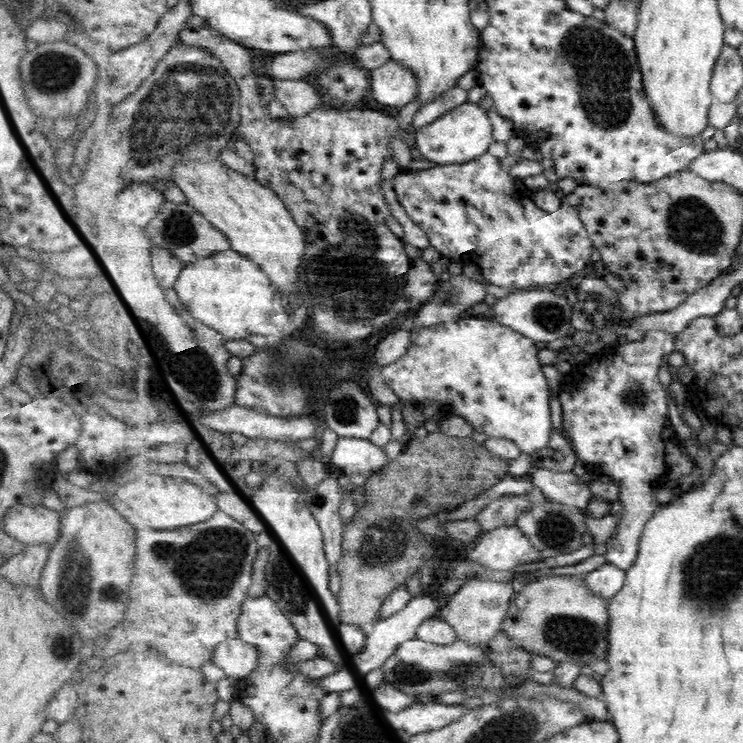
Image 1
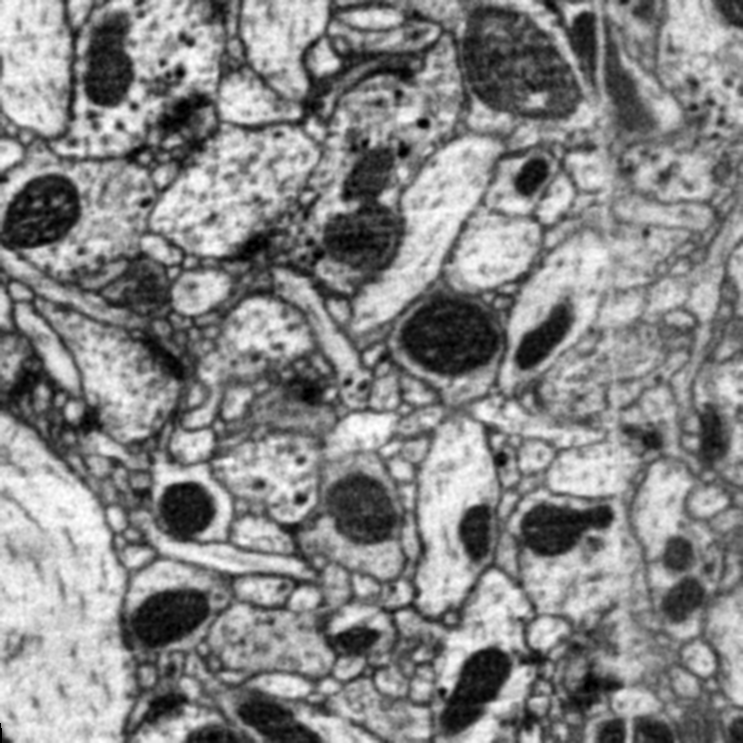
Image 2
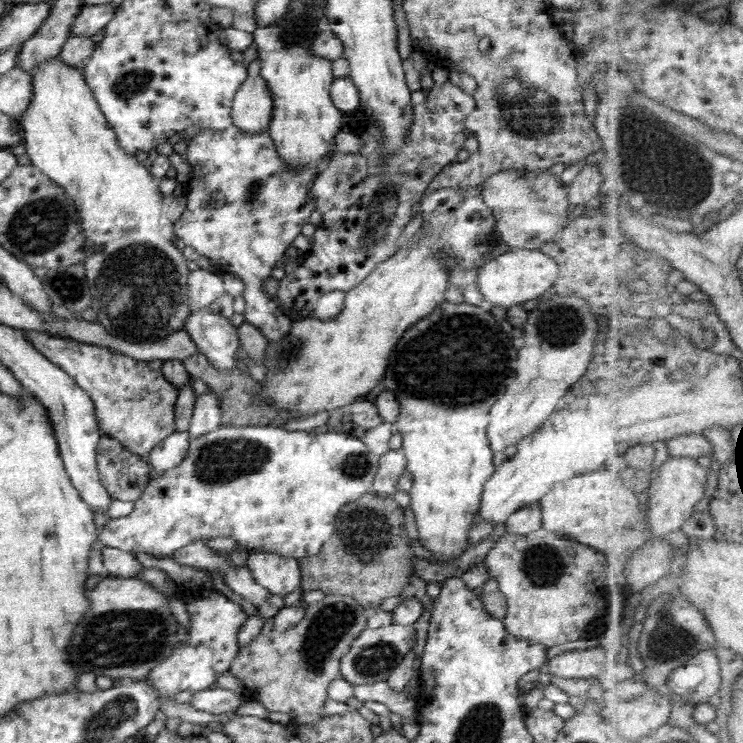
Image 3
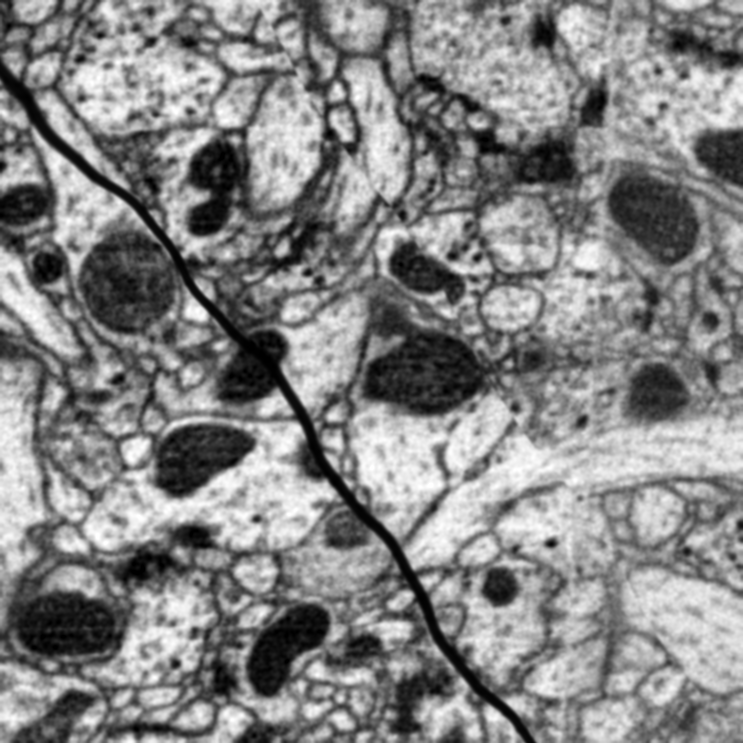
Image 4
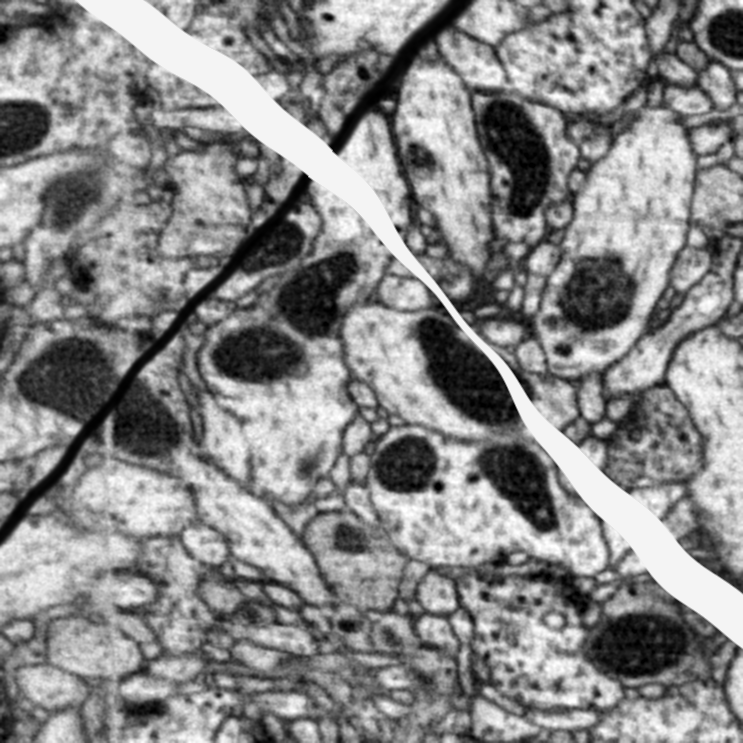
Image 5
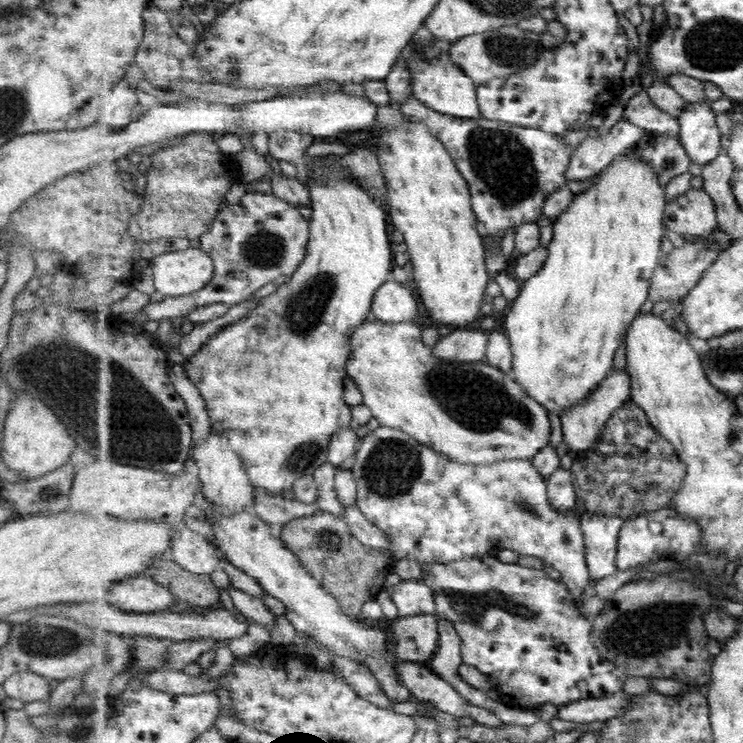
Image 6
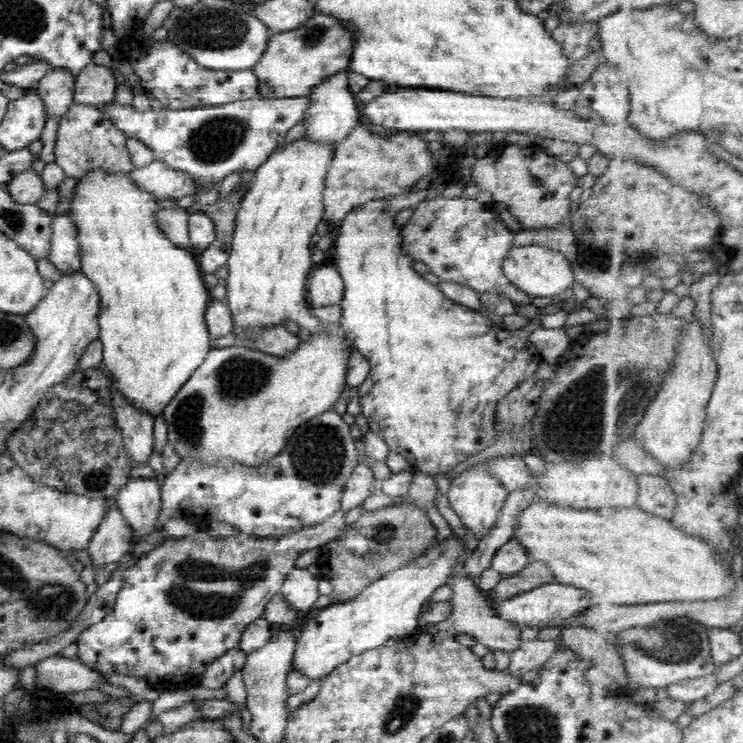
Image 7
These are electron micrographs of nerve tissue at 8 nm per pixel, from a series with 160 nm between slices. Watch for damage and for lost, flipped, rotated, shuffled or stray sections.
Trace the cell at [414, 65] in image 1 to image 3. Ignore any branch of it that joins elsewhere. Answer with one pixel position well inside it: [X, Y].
[302, 125]

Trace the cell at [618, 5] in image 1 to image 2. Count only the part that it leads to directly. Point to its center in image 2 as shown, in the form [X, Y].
[77, 6]

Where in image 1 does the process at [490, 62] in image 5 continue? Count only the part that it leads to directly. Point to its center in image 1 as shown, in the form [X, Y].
[465, 134]

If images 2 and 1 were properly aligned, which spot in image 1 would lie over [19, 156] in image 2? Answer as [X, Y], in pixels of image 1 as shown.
[716, 170]

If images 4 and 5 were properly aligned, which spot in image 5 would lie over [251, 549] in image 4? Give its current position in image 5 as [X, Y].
[451, 562]

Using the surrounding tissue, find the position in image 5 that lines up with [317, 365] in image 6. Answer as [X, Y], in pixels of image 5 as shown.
[330, 359]

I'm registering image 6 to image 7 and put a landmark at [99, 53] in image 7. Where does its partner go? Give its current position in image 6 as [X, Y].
[630, 76]

